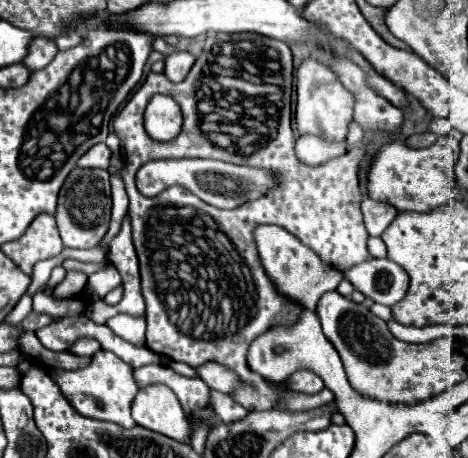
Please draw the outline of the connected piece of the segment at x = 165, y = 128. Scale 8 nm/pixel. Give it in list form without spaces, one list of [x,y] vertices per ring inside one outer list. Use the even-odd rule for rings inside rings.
[[[170,97],[152,99],[152,103],[148,103],[144,113],[144,129],[154,141],[168,143],[176,139],[182,131],[182,123],[180,107]]]

